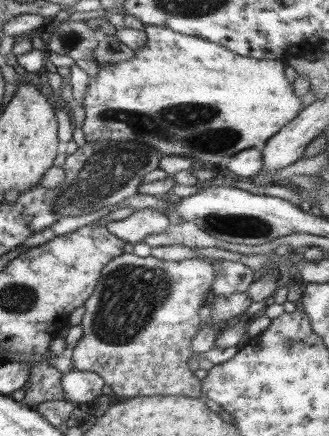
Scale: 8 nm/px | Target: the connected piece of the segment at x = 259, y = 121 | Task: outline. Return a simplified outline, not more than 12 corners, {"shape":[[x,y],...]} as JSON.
{"shape":[[144,25],[87,142],[218,167],[302,110],[284,61]]}

